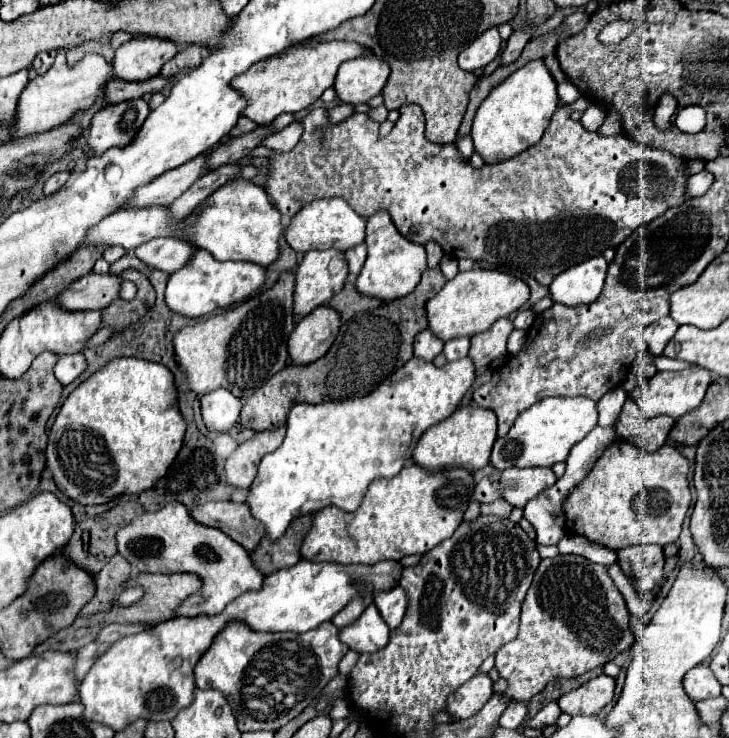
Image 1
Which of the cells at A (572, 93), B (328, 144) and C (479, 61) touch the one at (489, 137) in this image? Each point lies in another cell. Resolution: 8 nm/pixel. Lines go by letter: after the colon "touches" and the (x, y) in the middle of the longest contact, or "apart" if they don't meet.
A: touches (557, 92)
B: touches (527, 148)
C: apart

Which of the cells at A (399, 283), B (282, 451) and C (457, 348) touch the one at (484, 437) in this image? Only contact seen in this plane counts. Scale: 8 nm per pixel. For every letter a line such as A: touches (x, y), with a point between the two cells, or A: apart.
A: apart
B: touches (428, 428)
C: apart

